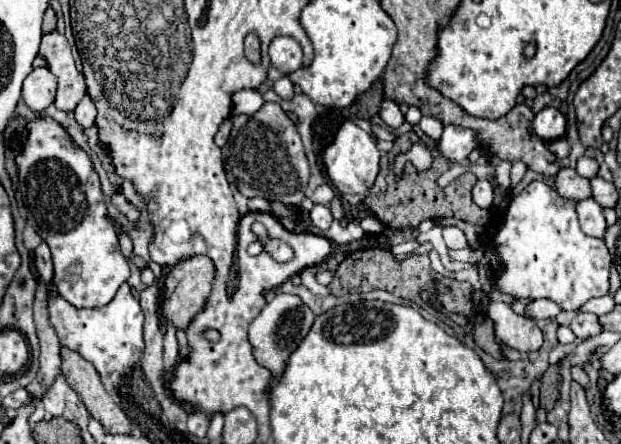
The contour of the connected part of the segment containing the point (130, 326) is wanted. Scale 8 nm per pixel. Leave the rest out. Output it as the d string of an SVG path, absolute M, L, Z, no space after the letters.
M123 283L113 297L113 301L105 307L95 309L77 309L69 301L65 301L57 291L47 295L47 311L49 323L53 325L59 343L81 353L81 357L89 359L99 375L131 375L135 365L141 361L145 343L143 340L144 313L139 301L131 295L131 287Z

